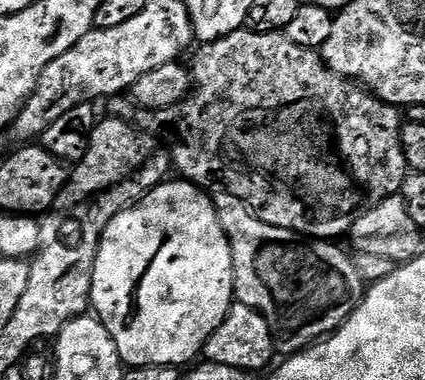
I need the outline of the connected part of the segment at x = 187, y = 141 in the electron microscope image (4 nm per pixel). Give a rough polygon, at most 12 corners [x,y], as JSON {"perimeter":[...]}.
{"perimeter":[[283,31],[153,110],[192,185],[341,239],[398,196],[398,106]]}

